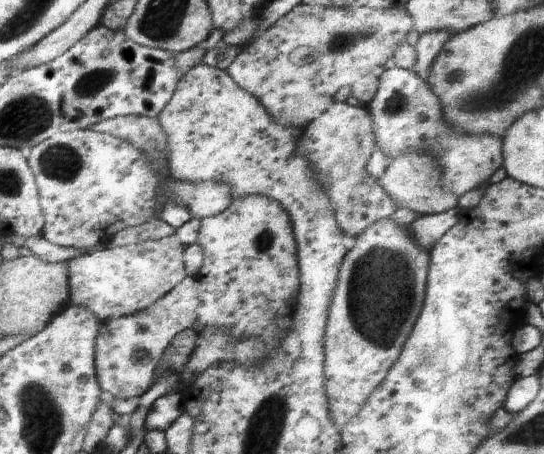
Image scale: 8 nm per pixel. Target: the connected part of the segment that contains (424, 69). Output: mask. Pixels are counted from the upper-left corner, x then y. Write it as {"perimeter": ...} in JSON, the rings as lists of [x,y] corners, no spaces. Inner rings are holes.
{"perimeter":[[[431,30],[419,37],[418,42],[414,45],[416,61],[413,72],[422,80],[426,80],[430,66],[449,37],[447,30]]]}

